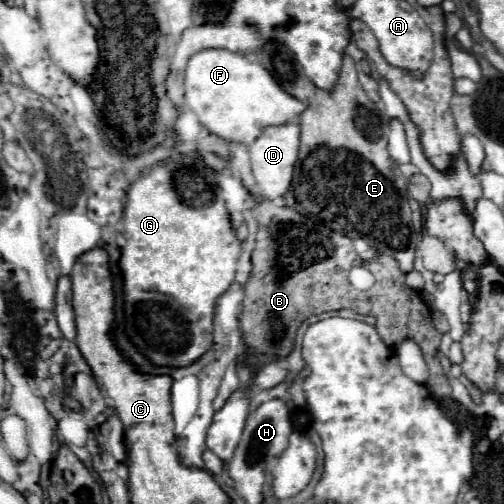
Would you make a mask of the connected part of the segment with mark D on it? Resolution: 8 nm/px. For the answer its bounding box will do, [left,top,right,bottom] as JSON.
[250,117,302,199]

